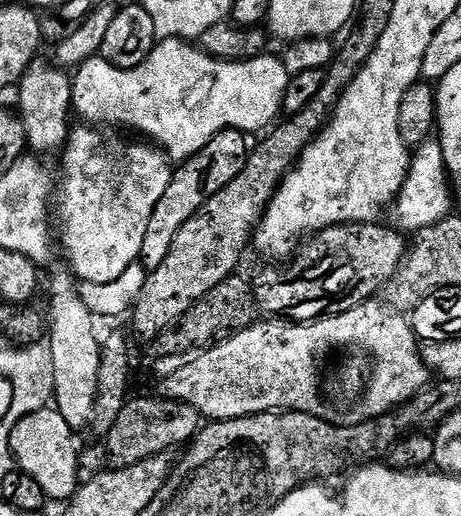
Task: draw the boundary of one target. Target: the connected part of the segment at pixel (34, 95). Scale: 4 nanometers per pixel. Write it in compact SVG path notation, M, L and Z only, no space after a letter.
M35 60L24 72L22 81L16 87L16 95L18 94L16 110L26 129L26 145L38 156L50 154L53 150L58 152L65 147L66 135L72 128L71 123L68 124L66 121L72 118L74 104L71 75L49 61L48 63L42 61Z

